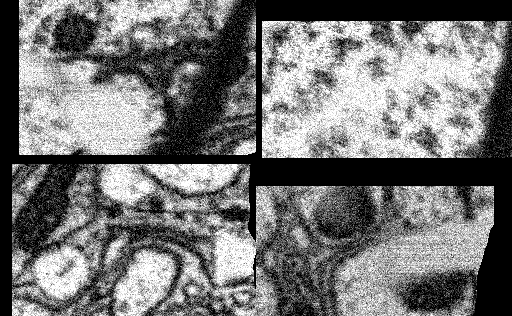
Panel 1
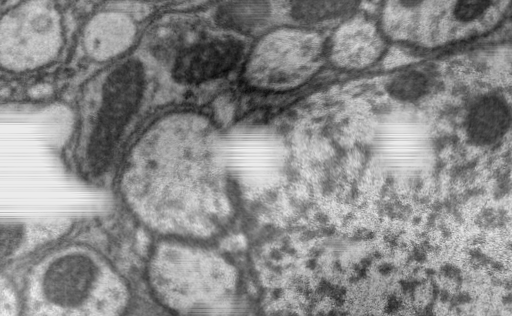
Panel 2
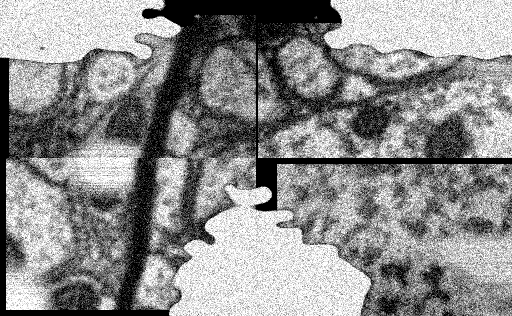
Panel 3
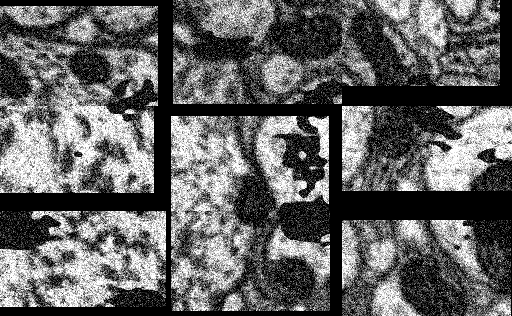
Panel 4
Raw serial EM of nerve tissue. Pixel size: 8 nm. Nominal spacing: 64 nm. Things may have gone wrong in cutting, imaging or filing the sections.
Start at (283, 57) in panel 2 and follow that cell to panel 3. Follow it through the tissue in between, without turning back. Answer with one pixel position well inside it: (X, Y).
(242, 78)

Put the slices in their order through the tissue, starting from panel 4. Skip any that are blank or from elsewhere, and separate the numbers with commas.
4, 1, 3, 2

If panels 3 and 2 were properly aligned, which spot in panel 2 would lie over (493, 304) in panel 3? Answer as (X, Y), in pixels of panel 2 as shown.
(500, 280)

